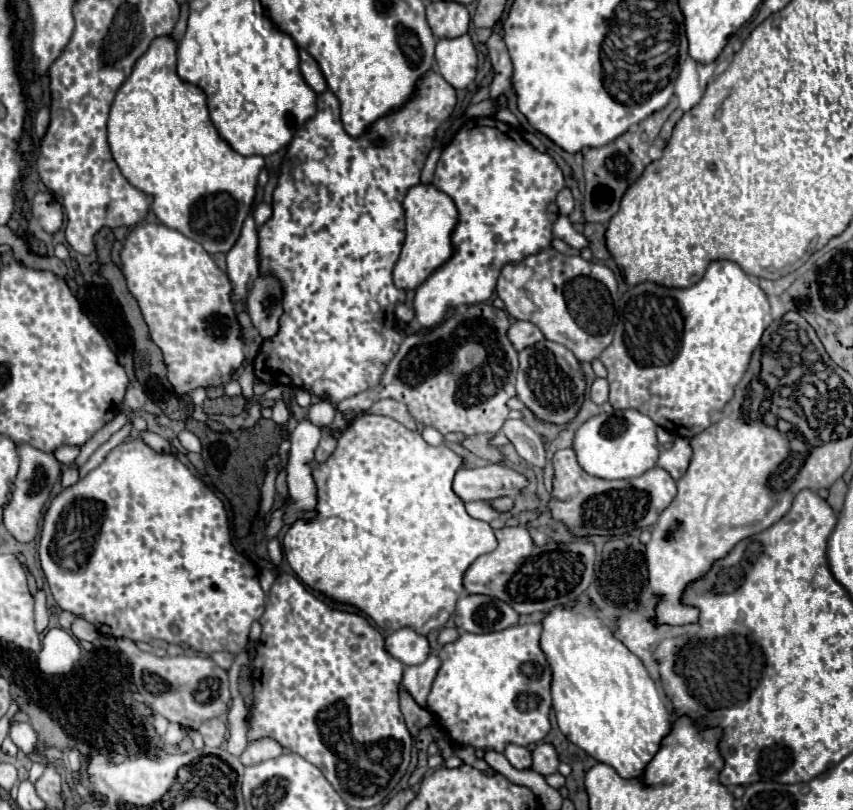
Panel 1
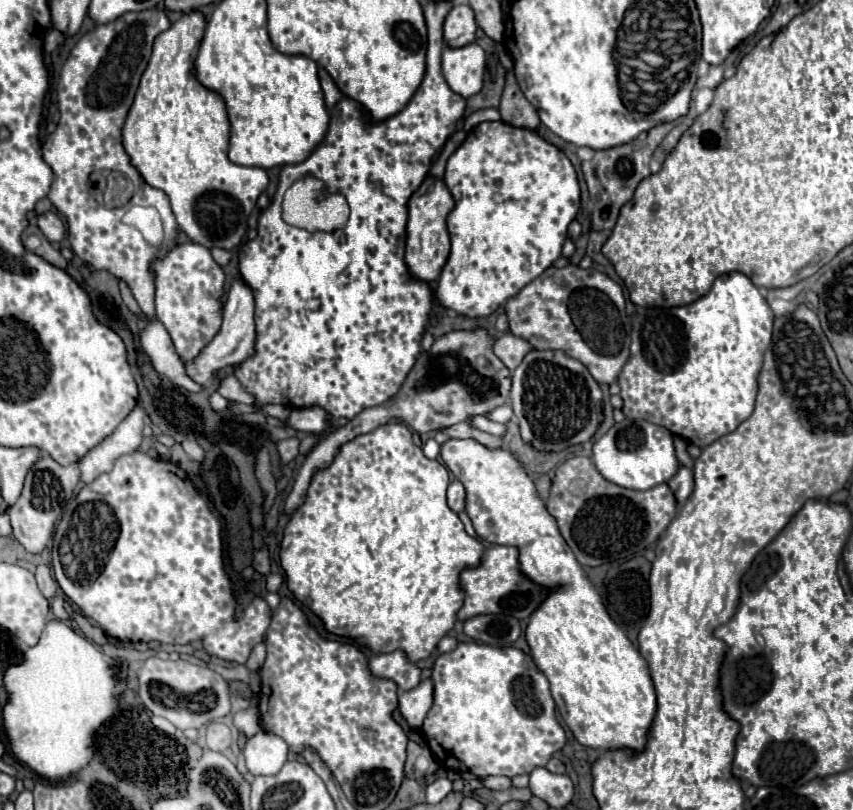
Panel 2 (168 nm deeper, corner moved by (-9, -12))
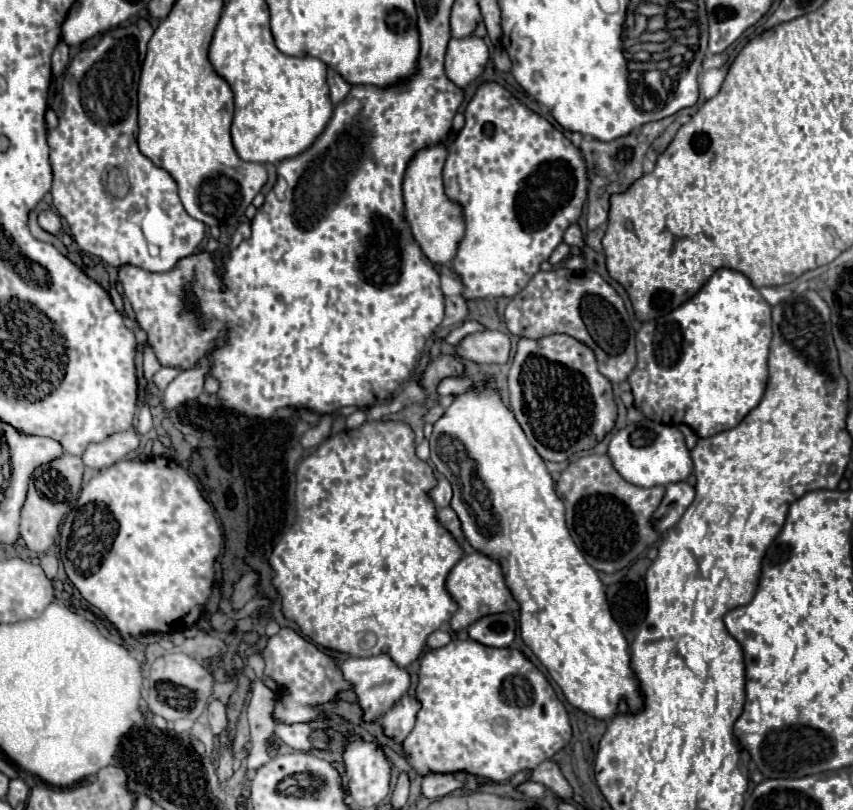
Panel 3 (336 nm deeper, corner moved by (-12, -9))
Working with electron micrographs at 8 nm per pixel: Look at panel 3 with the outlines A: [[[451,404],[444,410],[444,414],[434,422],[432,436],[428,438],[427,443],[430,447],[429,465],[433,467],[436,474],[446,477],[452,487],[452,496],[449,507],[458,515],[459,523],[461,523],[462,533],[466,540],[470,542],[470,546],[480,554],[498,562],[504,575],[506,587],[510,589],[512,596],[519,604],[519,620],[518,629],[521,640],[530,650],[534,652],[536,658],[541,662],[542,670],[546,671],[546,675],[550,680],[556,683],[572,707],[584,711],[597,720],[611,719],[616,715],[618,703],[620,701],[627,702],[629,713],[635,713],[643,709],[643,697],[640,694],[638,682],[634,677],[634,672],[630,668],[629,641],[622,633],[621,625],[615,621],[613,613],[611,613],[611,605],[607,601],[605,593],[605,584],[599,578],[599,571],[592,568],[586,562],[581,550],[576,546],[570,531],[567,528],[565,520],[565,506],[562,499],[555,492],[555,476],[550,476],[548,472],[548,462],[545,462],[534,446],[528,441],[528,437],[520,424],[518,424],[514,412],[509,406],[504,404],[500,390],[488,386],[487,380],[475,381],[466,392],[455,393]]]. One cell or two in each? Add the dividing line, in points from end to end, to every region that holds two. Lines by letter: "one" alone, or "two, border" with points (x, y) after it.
A: one

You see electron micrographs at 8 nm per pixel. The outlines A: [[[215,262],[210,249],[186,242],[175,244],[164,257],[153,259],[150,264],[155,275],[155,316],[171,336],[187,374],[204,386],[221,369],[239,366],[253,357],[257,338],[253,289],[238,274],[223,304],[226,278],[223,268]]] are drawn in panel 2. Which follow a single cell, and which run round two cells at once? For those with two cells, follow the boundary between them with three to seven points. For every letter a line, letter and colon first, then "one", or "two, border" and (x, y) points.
A: two, border (224, 304), (222, 306), (222, 321), (218, 333), (202, 349), (197, 357), (184, 364)

